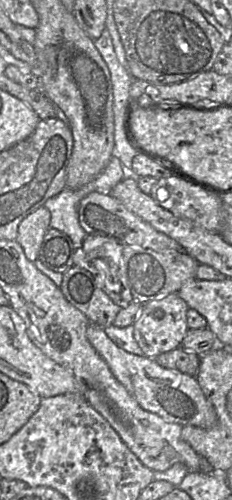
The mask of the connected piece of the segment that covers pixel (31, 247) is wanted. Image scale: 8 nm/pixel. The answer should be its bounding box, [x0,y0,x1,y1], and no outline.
[16,206,50,260]

